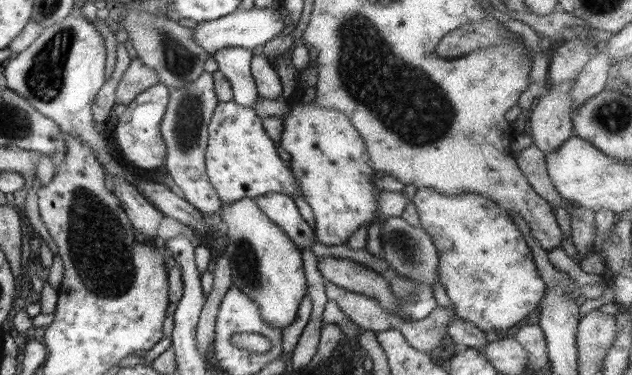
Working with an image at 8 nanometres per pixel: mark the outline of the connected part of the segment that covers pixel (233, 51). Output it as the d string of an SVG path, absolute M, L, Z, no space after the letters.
M237 47L222 48L211 56L218 65L219 73L229 81L232 100L241 107L253 107L257 101L257 90L249 72L251 51Z

